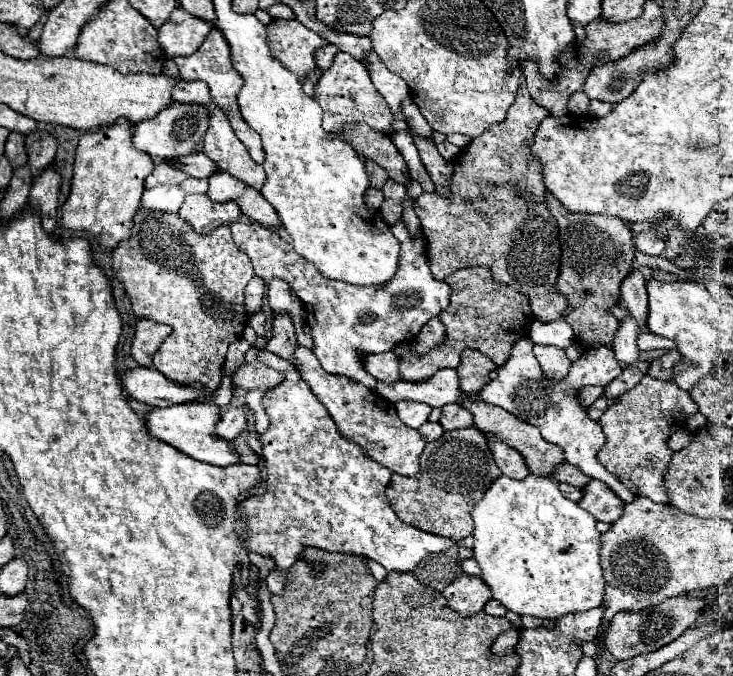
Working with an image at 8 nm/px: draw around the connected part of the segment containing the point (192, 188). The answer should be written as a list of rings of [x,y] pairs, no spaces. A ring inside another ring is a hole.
[[[188,177],[182,185],[182,191],[184,193],[206,193],[206,189],[208,189],[208,185],[206,185],[206,179],[192,179],[192,177]]]

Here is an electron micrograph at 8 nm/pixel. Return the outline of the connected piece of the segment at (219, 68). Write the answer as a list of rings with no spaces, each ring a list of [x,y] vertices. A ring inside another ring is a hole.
[[[214,29],[212,31],[214,37],[206,37],[206,41],[202,43],[202,53],[194,53],[194,55],[188,55],[188,57],[176,57],[176,65],[180,69],[180,79],[186,79],[186,81],[204,81],[208,83],[210,87],[210,95],[214,99],[214,103],[218,107],[222,107],[230,119],[230,125],[234,127],[238,139],[248,147],[250,151],[250,157],[256,161],[256,163],[264,163],[264,149],[262,149],[262,141],[258,137],[258,133],[254,129],[250,129],[246,125],[246,121],[242,119],[240,111],[238,111],[238,103],[236,103],[236,97],[238,97],[238,91],[242,89],[244,85],[244,79],[242,75],[238,75],[238,71],[232,67],[232,59],[230,59],[230,45],[226,43],[226,37],[222,35],[222,31]]]

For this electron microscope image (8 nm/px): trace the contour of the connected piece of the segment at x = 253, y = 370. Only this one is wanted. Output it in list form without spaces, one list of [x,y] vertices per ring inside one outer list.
[[[250,363],[250,365],[240,365],[234,375],[232,375],[232,385],[244,391],[260,389],[260,391],[270,391],[276,385],[284,381],[284,373],[274,371],[262,363]]]

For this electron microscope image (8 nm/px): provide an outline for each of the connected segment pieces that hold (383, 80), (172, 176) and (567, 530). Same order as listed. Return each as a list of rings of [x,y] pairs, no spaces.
[[[374,51],[368,55],[368,61],[370,61],[370,67],[366,67],[366,69],[368,69],[370,77],[372,77],[374,87],[382,93],[382,97],[386,99],[390,111],[394,115],[400,115],[400,103],[402,103],[402,99],[406,99],[410,95],[408,85],[396,73],[390,73],[380,63],[380,59],[378,59],[378,55]]]
[[[158,163],[156,167],[154,167],[154,171],[148,175],[148,179],[146,179],[146,189],[152,189],[152,187],[156,187],[156,185],[164,185],[164,183],[168,183],[168,185],[180,185],[182,181],[186,179],[186,175],[182,175],[182,171],[178,171],[178,169],[174,169],[172,165],[168,165],[168,163]]]
[[[530,473],[526,479],[516,481],[516,479],[510,479],[506,475],[500,475],[498,481],[494,481],[494,485],[490,485],[490,489],[482,497],[482,501],[478,501],[474,505],[472,519],[474,519],[474,533],[472,533],[472,537],[474,537],[474,559],[478,561],[478,565],[482,569],[480,577],[490,587],[492,599],[500,601],[508,611],[514,611],[518,615],[534,615],[534,617],[540,617],[540,619],[560,619],[568,613],[582,613],[582,611],[588,611],[588,609],[602,605],[604,579],[602,579],[602,567],[600,567],[600,555],[598,555],[600,533],[596,529],[596,519],[588,511],[580,509],[574,501],[568,501],[566,497],[562,497],[558,483],[552,481],[550,477],[538,477],[538,475]]]

